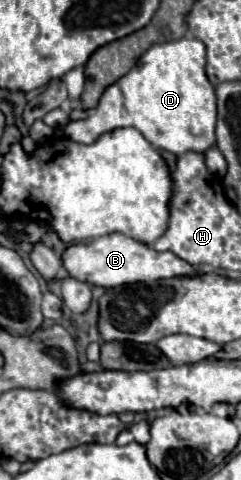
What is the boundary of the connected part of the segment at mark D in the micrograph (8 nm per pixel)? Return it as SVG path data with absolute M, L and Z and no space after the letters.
M183 37L179 41L153 45L137 65L105 89L97 113L83 119L83 125L69 121L65 135L77 143L93 143L105 131L117 127L137 129L153 147L181 155L185 151L205 153L215 143L215 89L205 75L205 45L199 39Z

